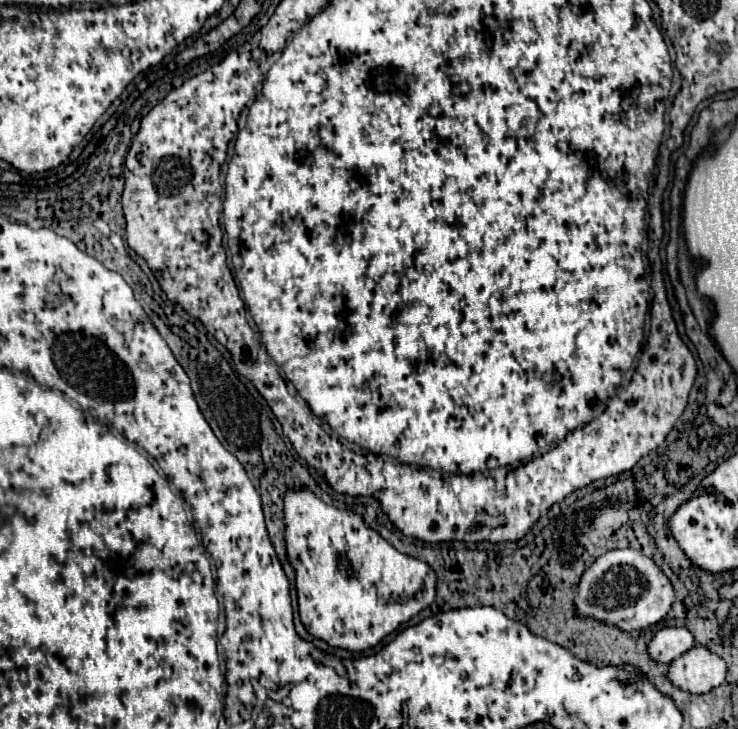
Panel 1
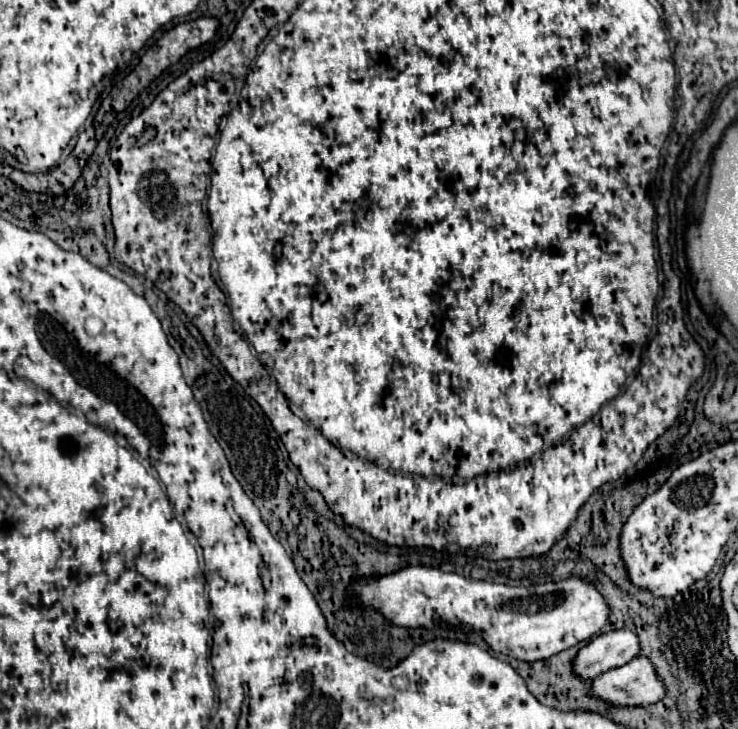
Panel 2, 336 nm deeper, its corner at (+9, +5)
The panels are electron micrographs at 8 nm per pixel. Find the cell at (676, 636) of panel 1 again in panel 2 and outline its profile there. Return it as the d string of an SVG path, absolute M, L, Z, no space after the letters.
M613 630L599 634L585 644L575 658L573 674L579 678L595 678L611 668L619 668L639 656L639 638L629 630Z

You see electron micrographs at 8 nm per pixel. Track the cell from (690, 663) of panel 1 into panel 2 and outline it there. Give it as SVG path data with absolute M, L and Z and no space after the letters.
M637 656L631 662L627 662L619 668L607 670L607 672L599 674L597 678L593 678L591 696L599 698L601 702L605 702L609 706L649 706L649 704L659 702L665 696L665 686L657 678L653 664L647 658Z

